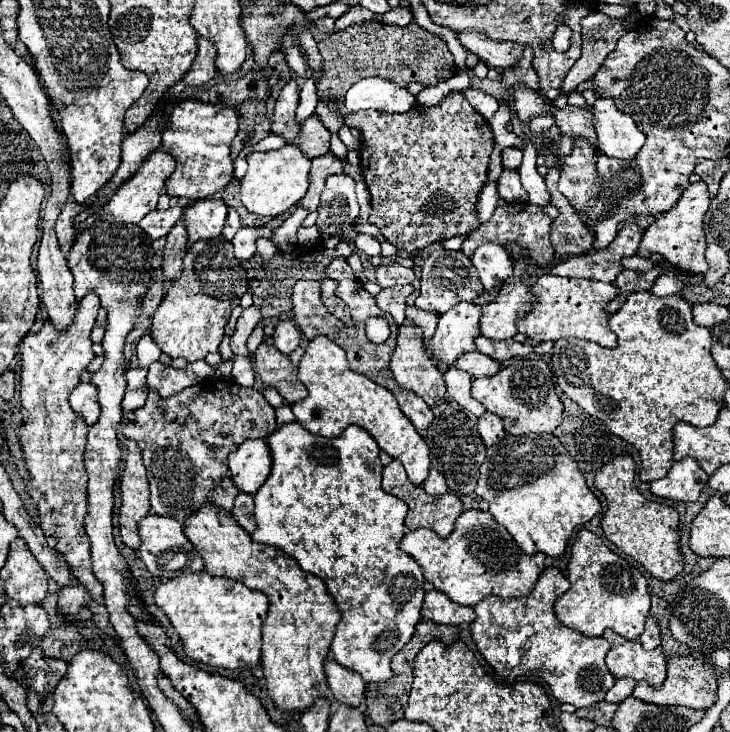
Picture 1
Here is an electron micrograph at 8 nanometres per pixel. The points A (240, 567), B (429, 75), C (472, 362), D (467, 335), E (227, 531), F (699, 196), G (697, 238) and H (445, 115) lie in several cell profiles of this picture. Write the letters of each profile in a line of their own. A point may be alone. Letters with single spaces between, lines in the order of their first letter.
A E
B
C
D
F G
H

